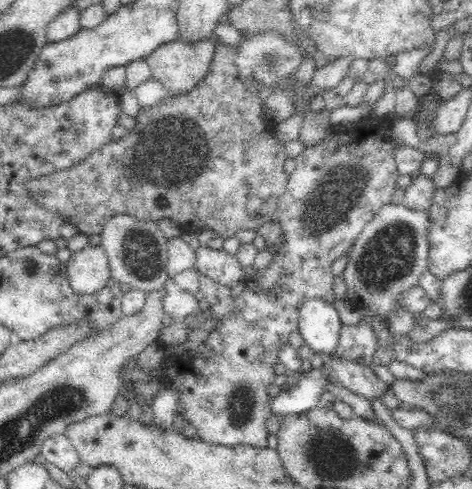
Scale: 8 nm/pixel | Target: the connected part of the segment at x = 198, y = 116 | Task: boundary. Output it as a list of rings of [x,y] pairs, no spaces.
[[[216,41],[216,46],[212,55],[212,60],[208,65],[206,74],[186,93],[174,94],[168,92],[164,99],[152,106],[140,107],[138,114],[135,116],[134,128],[129,130],[128,134],[122,136],[120,140],[104,144],[104,147],[92,152],[87,159],[81,164],[72,166],[60,172],[54,172],[50,176],[42,176],[34,178],[26,182],[25,189],[30,193],[32,201],[44,209],[50,211],[64,220],[67,224],[75,226],[80,234],[87,237],[102,234],[104,225],[114,219],[117,215],[127,215],[140,221],[150,221],[158,223],[161,220],[171,222],[177,227],[180,227],[186,232],[196,232],[198,230],[212,230],[214,234],[218,234],[222,240],[234,237],[238,230],[257,231],[260,226],[268,221],[273,221],[276,218],[276,208],[278,199],[285,191],[286,182],[288,182],[288,174],[284,171],[285,161],[288,159],[285,146],[278,138],[256,138],[254,136],[254,126],[256,122],[266,122],[266,115],[264,115],[264,101],[260,97],[262,83],[256,81],[254,77],[244,77],[238,75],[238,65],[236,65],[236,56],[238,56],[238,49],[235,46],[230,46]]]

